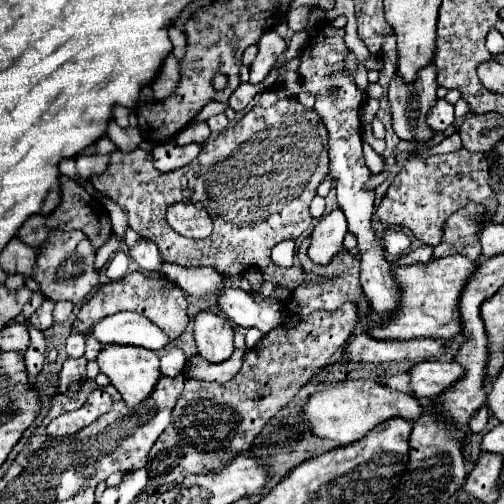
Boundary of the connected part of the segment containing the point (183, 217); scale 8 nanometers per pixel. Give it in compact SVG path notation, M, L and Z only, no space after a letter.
M172 203L168 207L166 219L174 231L190 239L202 239L212 233L212 219L208 211L194 203Z

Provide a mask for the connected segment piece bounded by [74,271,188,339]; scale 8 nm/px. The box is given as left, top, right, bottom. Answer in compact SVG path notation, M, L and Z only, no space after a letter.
M130 271L126 273L122 279L112 281L102 285L78 311L78 321L74 323L74 329L80 333L88 333L90 327L100 321L102 317L108 317L112 313L118 311L134 311L144 315L146 319L150 319L154 325L158 325L170 339L176 339L188 325L188 315L186 315L186 293L176 287L172 281L164 279L164 277L148 277L140 271Z

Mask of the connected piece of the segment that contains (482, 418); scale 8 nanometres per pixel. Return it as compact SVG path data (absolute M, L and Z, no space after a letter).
M480 407L480 409L472 415L470 431L472 431L472 433L480 433L480 431L486 427L486 421L488 421L488 409L486 409L486 407Z

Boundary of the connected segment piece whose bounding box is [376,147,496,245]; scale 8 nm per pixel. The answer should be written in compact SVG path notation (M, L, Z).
M464 147L454 153L432 155L428 159L404 159L402 171L394 177L382 203L376 209L376 217L388 225L408 227L424 245L438 245L444 237L446 219L468 203L484 205L486 219L492 219L496 211L496 197L488 185L488 179L490 175L486 155L472 153Z

